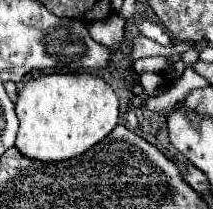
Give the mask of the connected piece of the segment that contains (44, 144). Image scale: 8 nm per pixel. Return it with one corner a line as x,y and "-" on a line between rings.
52,73
28,81
16,99
20,129
16,147
38,161
72,159
102,141
118,123
118,97
112,87
94,73

